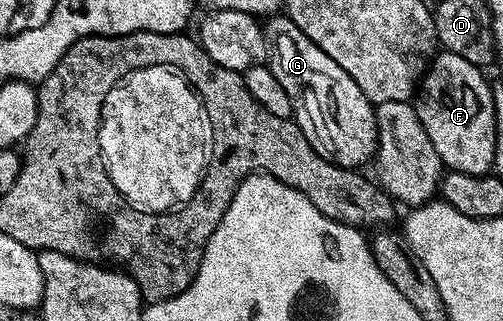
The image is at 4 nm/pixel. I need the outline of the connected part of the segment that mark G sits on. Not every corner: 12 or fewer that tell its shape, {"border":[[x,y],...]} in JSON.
{"border":[[287,16],[263,23],[266,65],[314,152],[376,153],[376,106]]}

